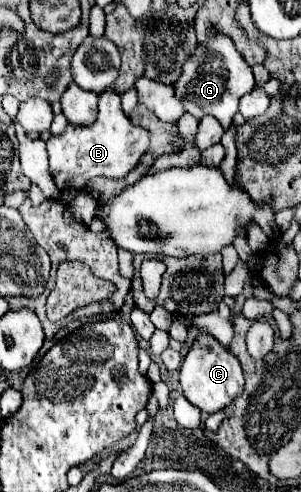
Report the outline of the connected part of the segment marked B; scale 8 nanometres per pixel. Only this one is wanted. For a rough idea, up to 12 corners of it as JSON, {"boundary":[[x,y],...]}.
{"boundary":[[102,93],[92,127],[68,125],[46,141],[58,189],[124,177],[148,133]]}

